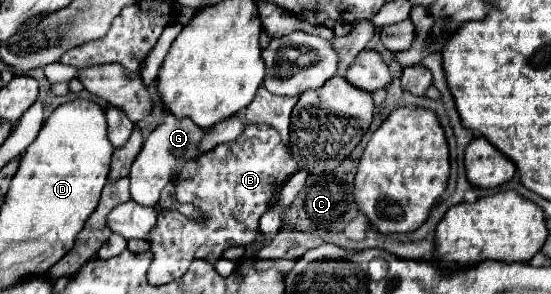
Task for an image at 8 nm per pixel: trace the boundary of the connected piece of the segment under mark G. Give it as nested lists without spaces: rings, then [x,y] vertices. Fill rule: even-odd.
[[[169,113],[165,117],[165,121],[151,131],[151,135],[143,143],[143,149],[139,151],[139,155],[131,167],[129,179],[131,179],[133,201],[137,201],[139,205],[155,207],[165,185],[177,179],[177,167],[187,161],[199,159],[199,155],[201,155],[199,143],[203,141],[205,135],[207,135],[207,129],[201,129],[189,117],[177,117],[177,115]]]

